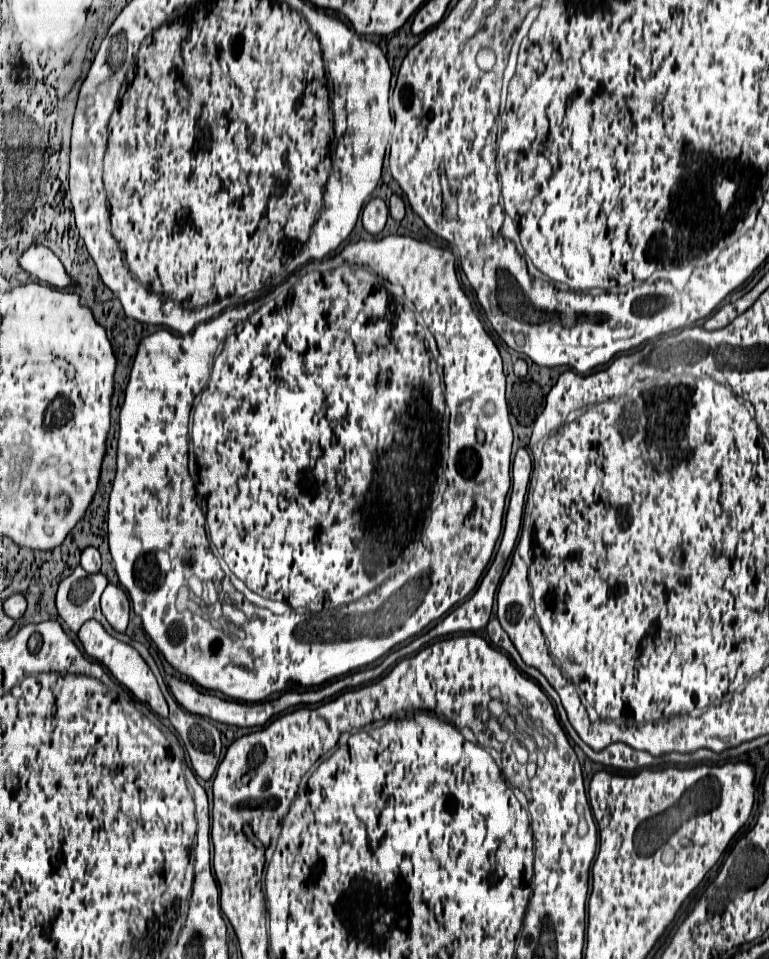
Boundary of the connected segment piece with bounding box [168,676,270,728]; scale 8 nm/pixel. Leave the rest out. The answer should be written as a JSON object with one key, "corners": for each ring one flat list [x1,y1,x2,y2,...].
{"corners":[[172,676,168,680,170,692,174,694,174,698,192,714,200,714,200,716,208,716,216,722,222,724,232,724,232,726,260,726,264,724,264,710,260,712,260,706,264,708,264,704,270,702,256,702,256,704,244,704,244,702,236,702,236,700,226,700,226,698,218,698,214,694,206,694,194,688,192,682,188,680,180,680,176,676]]}

